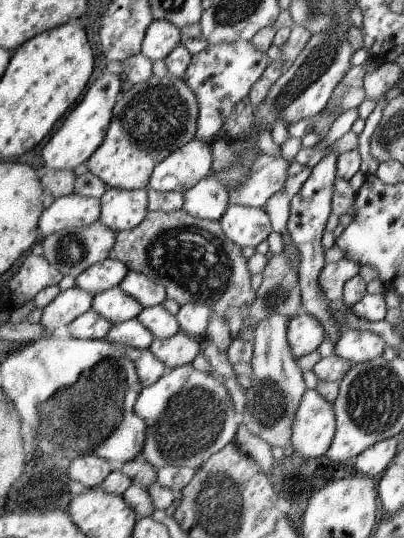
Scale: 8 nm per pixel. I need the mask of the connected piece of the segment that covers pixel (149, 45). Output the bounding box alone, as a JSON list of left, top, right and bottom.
[141,20,184,62]

